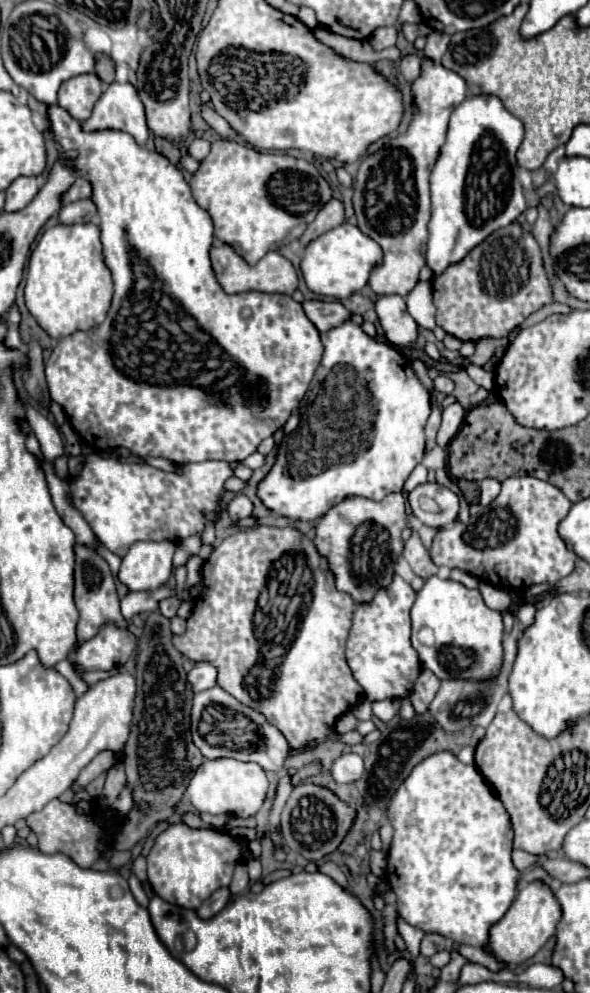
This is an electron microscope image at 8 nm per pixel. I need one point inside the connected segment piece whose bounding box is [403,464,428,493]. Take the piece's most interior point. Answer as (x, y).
(419, 475)

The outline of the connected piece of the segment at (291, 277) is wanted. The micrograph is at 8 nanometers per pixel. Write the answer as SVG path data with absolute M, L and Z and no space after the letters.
M222 245L222 247L212 247L210 259L212 259L216 279L218 279L218 283L222 285L222 289L226 293L262 291L262 293L286 293L286 295L292 295L296 291L296 287L298 287L298 275L296 275L294 265L286 257L282 257L278 251L270 251L256 265L248 265L230 245Z

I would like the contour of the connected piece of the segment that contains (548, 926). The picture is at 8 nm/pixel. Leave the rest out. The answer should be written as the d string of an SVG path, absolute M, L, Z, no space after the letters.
M528 883L518 889L518 895L506 915L490 929L486 951L506 967L516 967L530 957L538 953L538 949L554 935L556 923L560 921L560 905L552 893L550 887L544 887L542 883Z

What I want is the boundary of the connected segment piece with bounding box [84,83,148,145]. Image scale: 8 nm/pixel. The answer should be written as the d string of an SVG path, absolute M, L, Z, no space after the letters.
M110 83L96 101L90 119L84 121L86 131L118 129L130 133L140 145L148 141L144 105L132 83Z

